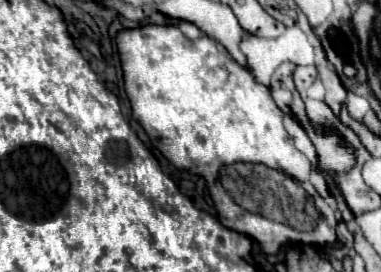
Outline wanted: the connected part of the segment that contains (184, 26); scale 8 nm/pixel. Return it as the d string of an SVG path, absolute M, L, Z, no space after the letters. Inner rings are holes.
M167 17L171 24L140 25L116 33L116 47L124 71L124 89L132 105L132 117L144 127L152 145L178 169L202 175L214 199L218 219L228 229L234 229L254 239L262 253L276 253L288 241L338 245L334 235L336 219L332 209L316 195L316 209L326 217L328 225L323 235L323 220L312 231L298 231L288 225L270 221L250 213L224 197L224 187L218 181L222 165L230 163L264 163L270 169L286 171L292 179L308 183L312 163L300 153L282 125L282 113L276 107L270 89L256 83L252 73L240 67L220 44L206 37L199 29L192 31L190 22Z

